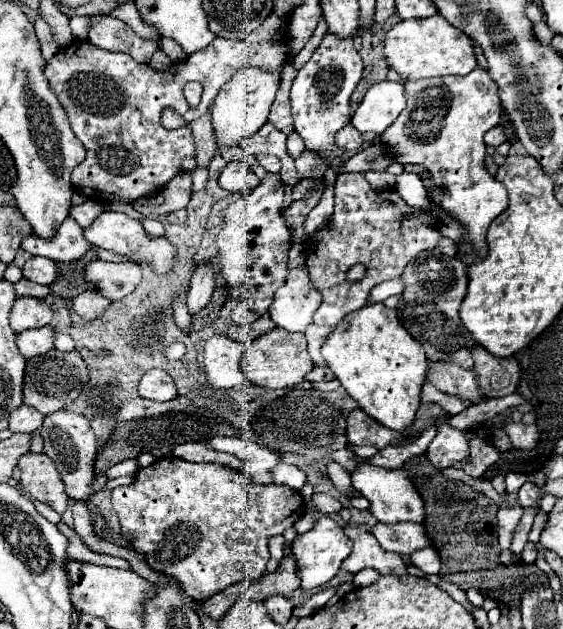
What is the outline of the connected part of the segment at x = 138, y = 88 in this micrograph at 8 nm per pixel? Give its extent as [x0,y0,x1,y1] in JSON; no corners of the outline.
[43,37,287,203]

